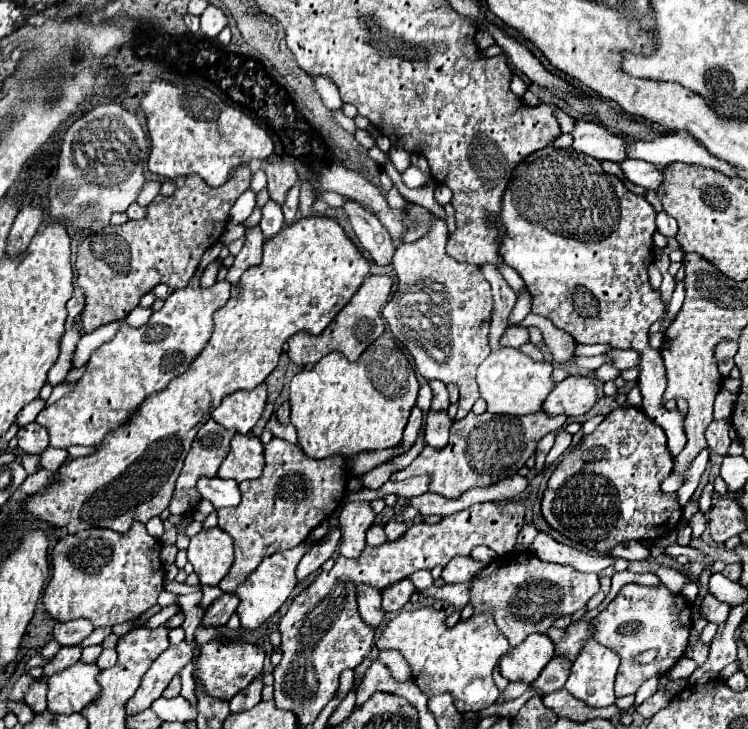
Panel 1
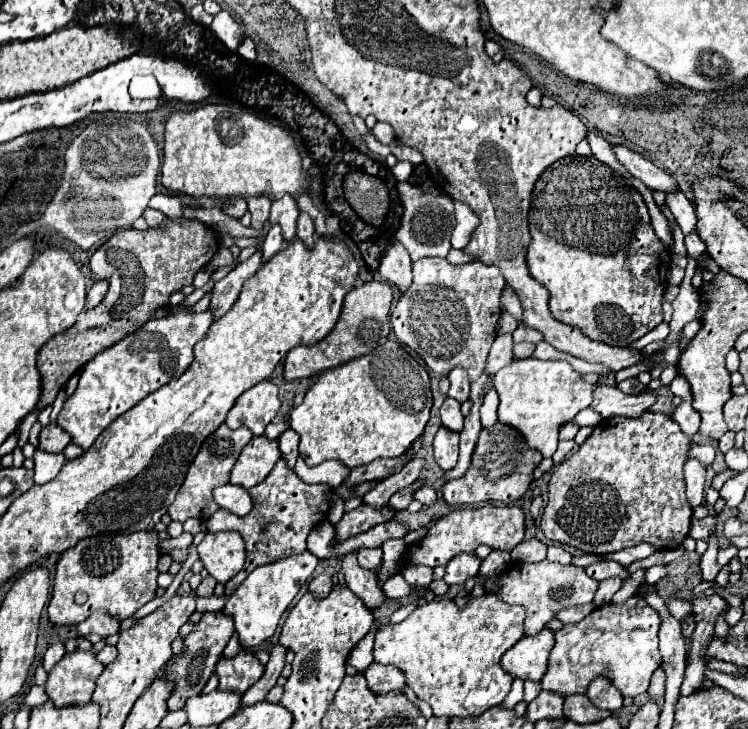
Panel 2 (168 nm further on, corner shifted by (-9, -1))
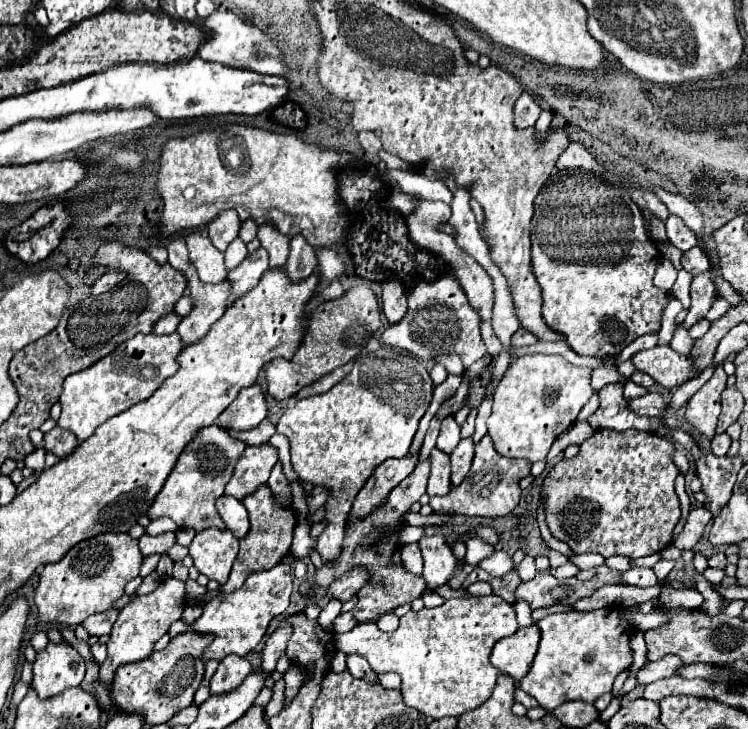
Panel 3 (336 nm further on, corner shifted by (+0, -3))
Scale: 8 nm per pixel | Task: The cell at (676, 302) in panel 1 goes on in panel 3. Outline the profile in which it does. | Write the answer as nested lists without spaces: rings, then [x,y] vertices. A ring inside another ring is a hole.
[[[699,246],[691,248],[689,252],[685,252],[683,258],[681,258],[681,264],[683,264],[683,268],[685,268],[687,272],[691,272],[693,276],[709,270],[709,266],[711,266],[707,254],[703,254],[703,250],[699,250]]]

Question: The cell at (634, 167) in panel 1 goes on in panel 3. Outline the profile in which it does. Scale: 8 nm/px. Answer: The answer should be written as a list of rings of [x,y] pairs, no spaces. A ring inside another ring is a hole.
[[[669,216],[669,220],[665,222],[665,228],[667,228],[667,238],[673,246],[677,246],[681,252],[687,252],[691,250],[695,244],[697,244],[697,238],[695,234],[683,224],[683,220],[679,216]]]

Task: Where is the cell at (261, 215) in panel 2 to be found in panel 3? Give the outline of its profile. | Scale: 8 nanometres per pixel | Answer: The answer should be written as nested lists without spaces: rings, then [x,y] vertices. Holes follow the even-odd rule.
[[[251,220],[243,222],[243,226],[241,226],[241,230],[239,230],[239,238],[241,238],[243,242],[251,242],[255,236],[257,236],[257,224],[251,222]]]

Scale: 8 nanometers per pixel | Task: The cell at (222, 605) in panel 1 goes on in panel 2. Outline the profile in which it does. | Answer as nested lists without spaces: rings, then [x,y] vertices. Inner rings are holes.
[[[222,610],[218,612],[206,612],[202,616],[202,620],[194,626],[194,632],[186,636],[184,640],[184,648],[186,652],[180,656],[174,656],[168,664],[166,664],[166,672],[164,676],[170,680],[176,680],[176,688],[168,700],[168,710],[180,710],[186,702],[186,698],[190,696],[198,696],[204,688],[204,684],[208,682],[208,678],[214,672],[214,666],[222,654],[222,650],[226,648],[230,636],[234,634],[232,628],[232,616],[224,616]]]

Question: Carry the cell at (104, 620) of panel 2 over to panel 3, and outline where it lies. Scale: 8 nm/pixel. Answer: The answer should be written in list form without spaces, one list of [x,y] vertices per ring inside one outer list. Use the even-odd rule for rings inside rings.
[[[111,608],[111,610],[105,610],[105,612],[99,612],[99,614],[93,614],[89,616],[83,626],[89,634],[95,634],[95,636],[105,636],[105,634],[111,634],[111,628],[117,620],[117,614],[119,610],[117,608]]]

